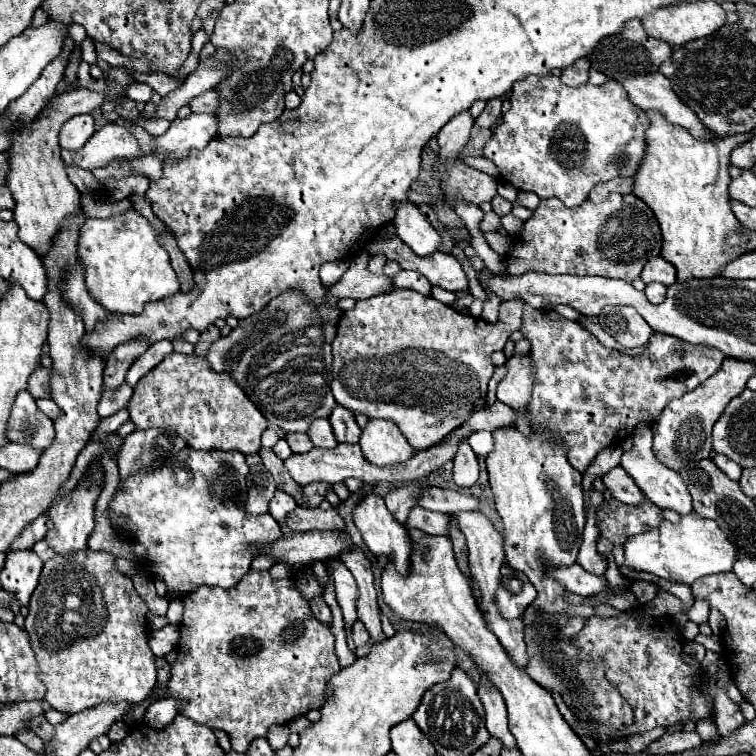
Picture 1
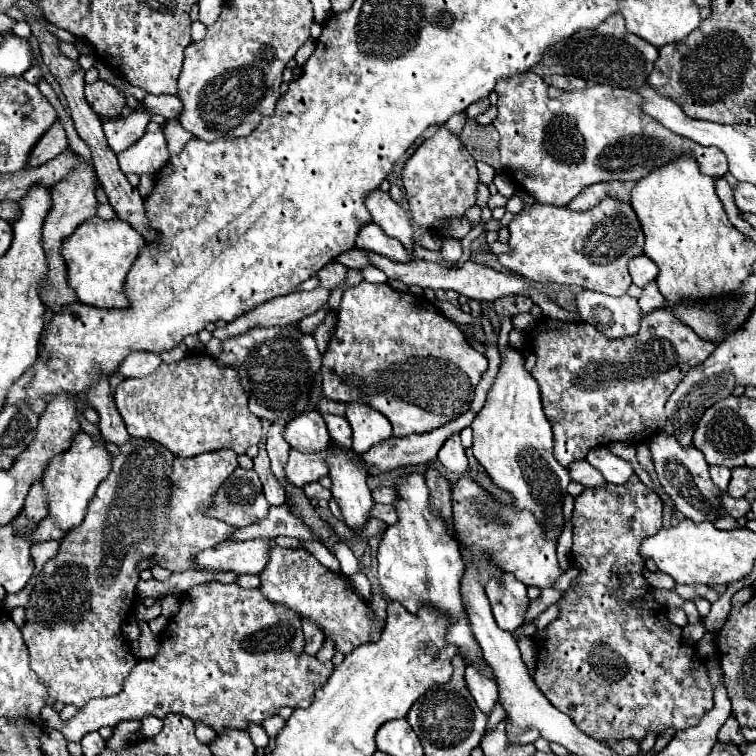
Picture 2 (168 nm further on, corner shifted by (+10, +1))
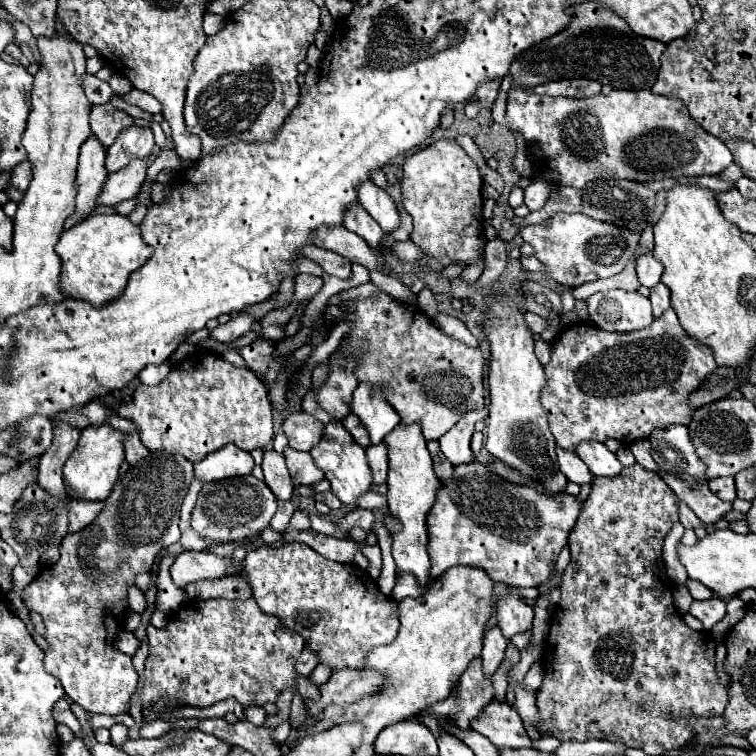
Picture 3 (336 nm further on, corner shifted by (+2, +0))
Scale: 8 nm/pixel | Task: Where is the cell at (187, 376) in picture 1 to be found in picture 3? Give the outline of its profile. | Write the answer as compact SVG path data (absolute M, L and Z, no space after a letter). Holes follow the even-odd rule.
M211 351L175 365L161 385L139 385L133 399L119 407L119 415L139 425L141 441L149 451L181 455L191 463L227 443L253 451L263 449L273 439L271 403L265 385L253 371L237 369Z

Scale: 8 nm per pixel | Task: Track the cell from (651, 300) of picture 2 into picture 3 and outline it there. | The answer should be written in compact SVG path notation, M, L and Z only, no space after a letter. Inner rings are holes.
M657 283L655 287L651 287L651 295L649 295L651 303L653 303L653 317L661 317L671 305L669 305L669 289L663 283Z

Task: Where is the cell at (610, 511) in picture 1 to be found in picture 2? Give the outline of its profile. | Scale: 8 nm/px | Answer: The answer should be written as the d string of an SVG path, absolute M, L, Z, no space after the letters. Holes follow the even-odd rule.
M639 478L637 480L629 480L629 484L623 484L623 486L605 484L605 488L585 488L585 492L575 498L571 556L573 556L575 566L581 570L581 574L577 576L577 586L569 588L563 594L563 598L559 600L561 612L547 626L547 640L543 640L539 644L535 684L545 694L545 698L549 698L549 702L557 710L561 710L563 714L567 714L573 720L573 724L581 732L585 732L587 736L591 736L591 738L595 738L599 742L611 742L611 740L623 740L623 738L643 740L649 730L661 734L667 728L675 728L675 730L689 728L689 726L697 724L697 720L701 720L701 716L705 712L709 712L709 708L713 708L713 688L711 688L707 672L705 672L705 660L696 652L696 647L681 644L681 628L667 620L667 608L655 602L653 588L647 584L647 580L641 574L643 572L643 560L641 560L641 554L639 554L639 544L641 544L641 540L645 540L645 536L653 536L657 530L661 530L661 524L663 524L661 512L663 512L661 498L651 488L647 488Z

